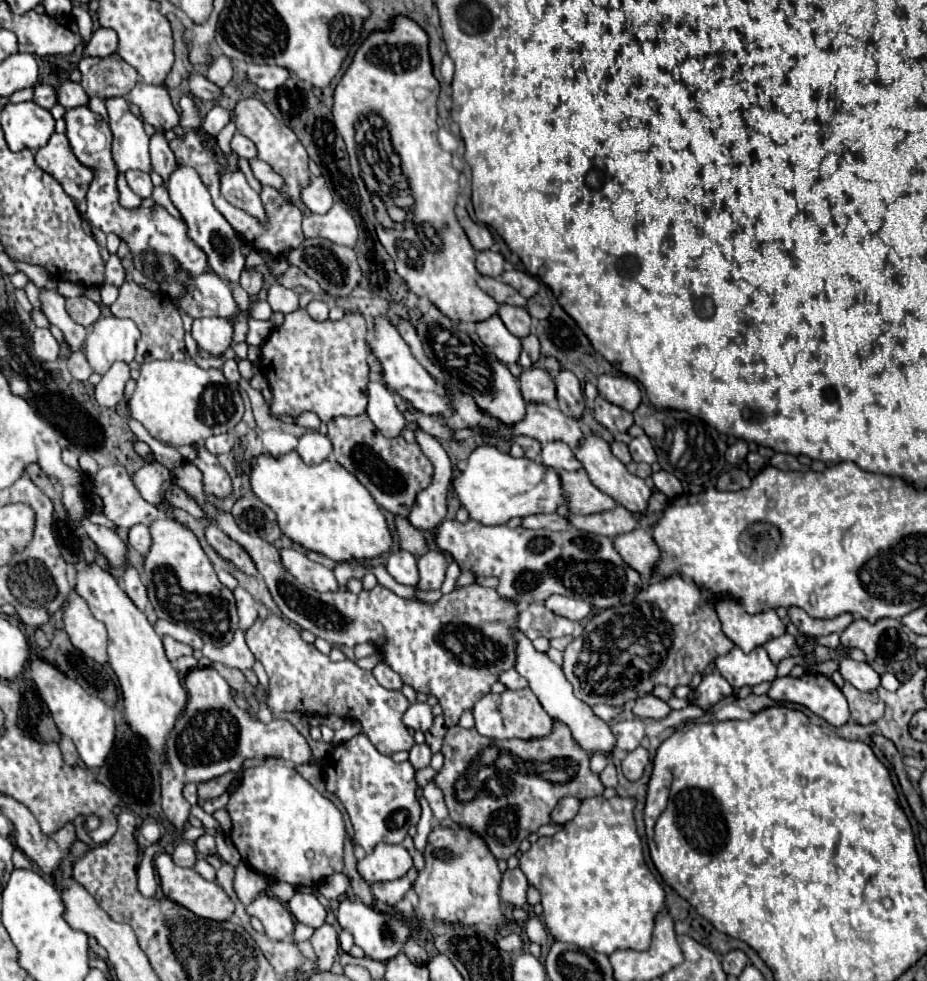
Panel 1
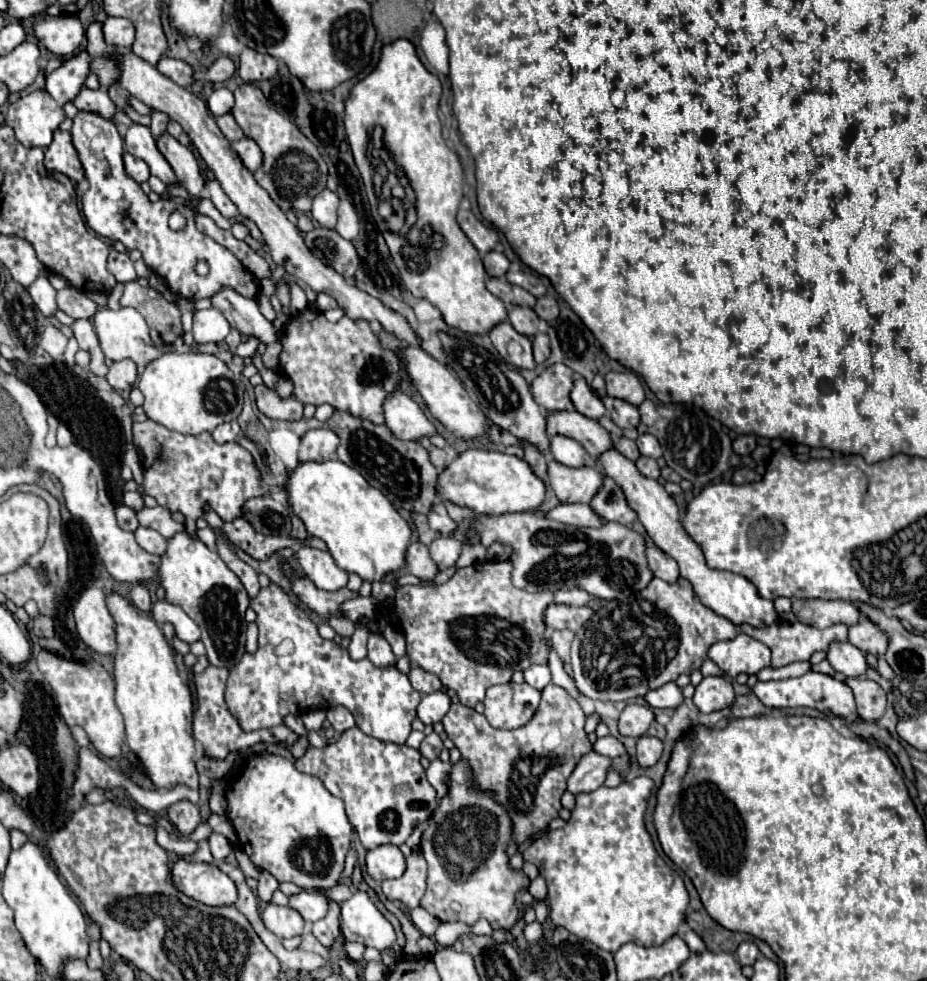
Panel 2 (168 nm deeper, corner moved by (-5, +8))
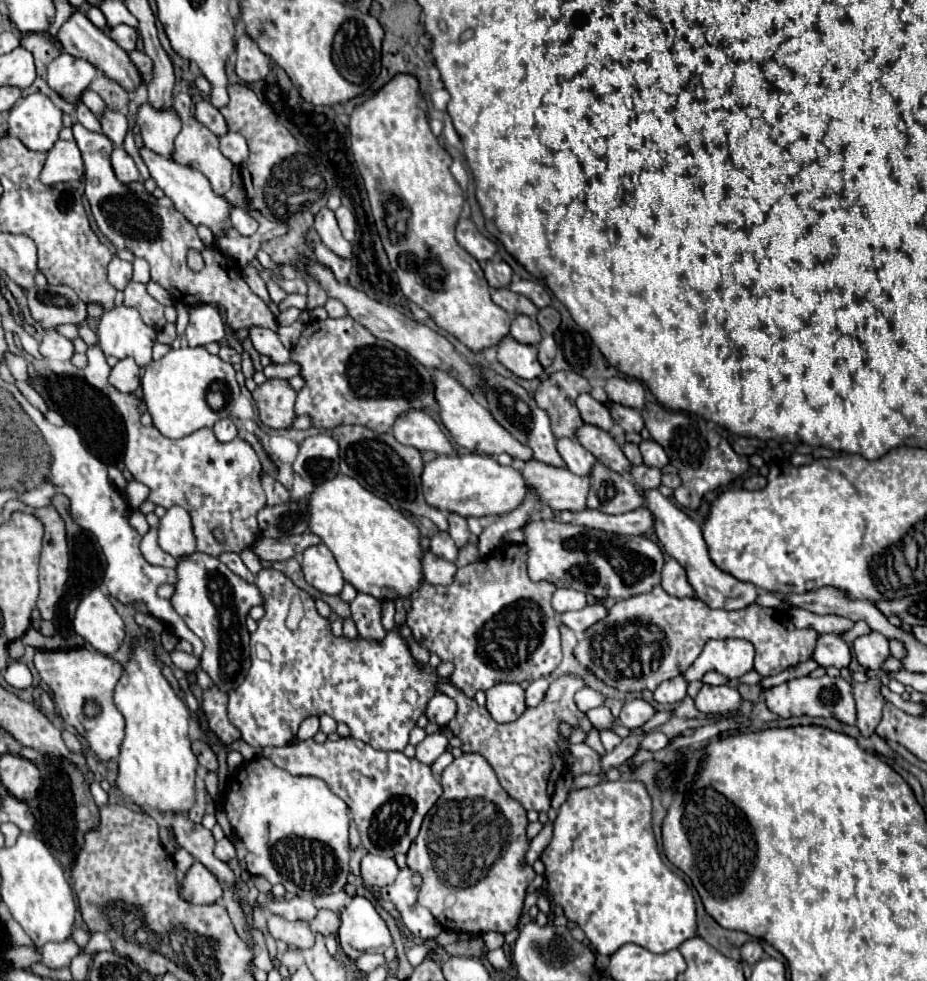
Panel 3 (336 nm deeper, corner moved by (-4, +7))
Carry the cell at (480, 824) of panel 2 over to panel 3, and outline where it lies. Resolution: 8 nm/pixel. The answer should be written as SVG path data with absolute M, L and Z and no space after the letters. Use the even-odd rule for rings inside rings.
M463 753L441 773L443 795L437 805L425 815L421 831L415 845L407 853L407 867L421 875L421 887L417 903L427 907L437 923L447 931L481 935L487 931L509 933L519 925L523 911L523 901L527 887L535 879L535 871L525 863L525 853L529 849L529 839L525 835L527 811L509 797L509 793L499 785L499 779L491 765L477 753ZM479 799L483 803L481 811L475 811L467 801Z

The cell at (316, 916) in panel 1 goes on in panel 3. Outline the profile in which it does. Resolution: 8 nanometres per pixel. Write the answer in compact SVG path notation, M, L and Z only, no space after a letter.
M259 893L259 903L265 911L273 915L281 915L287 921L311 921L317 915L317 907L301 897L291 897L291 899L281 899L281 901L269 901L265 893Z

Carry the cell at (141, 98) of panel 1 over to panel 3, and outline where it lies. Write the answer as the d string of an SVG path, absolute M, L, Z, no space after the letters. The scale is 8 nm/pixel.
M179 93L173 99L173 109L177 109L177 113L179 113L181 121L183 121L183 129L177 135L177 139L175 139L173 161L189 165L189 167L201 171L211 181L215 193L225 195L231 189L231 169L233 169L233 163L219 151L217 135L209 133L209 129L205 129L205 125L197 125L197 121L193 121L193 115L191 115L191 97L187 93Z

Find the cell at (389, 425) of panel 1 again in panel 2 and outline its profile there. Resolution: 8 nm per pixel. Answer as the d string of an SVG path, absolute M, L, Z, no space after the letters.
M400 388L392 390L386 396L382 408L386 426L400 440L418 440L420 436L432 436L436 432L436 428L424 416L420 406L412 398L408 398Z

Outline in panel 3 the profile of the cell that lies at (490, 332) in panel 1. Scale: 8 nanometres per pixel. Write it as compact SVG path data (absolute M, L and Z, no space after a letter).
M505 337L497 347L497 357L513 375L521 379L535 379L543 375L535 345L521 345L513 341L513 337Z

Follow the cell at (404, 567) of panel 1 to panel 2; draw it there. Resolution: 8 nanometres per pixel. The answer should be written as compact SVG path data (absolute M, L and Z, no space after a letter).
M412 542L406 550L406 564L404 564L404 570L408 574L414 574L422 580L432 580L436 574L438 574L438 568L436 564L430 560L430 554L428 554L428 546L420 544L420 542Z

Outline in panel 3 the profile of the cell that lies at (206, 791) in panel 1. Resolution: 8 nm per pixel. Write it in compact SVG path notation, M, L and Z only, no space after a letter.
M193 741L191 743L193 745L193 753L197 755L197 759L199 759L199 765L203 765L203 767L207 767L209 771L217 771L217 757L215 757L215 753L211 751L211 747L205 743L205 741Z

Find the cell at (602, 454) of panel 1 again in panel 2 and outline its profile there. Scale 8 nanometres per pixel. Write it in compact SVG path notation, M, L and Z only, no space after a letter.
M614 448L602 452L596 458L596 462L602 468L602 474L612 478L622 488L628 506L638 514L638 520L646 528L646 532L652 538L652 542L678 562L680 576L690 580L690 584L694 586L694 592L698 594L702 604L706 604L708 608L712 608L720 616L728 618L736 626L750 624L754 628L764 628L764 626L772 626L778 620L778 612L774 608L774 602L760 598L752 582L748 582L744 576L738 576L734 572L712 570L712 568L706 566L706 560L704 560L698 544L694 540L690 540L690 536L680 526L678 506L672 500L672 496L666 494L664 486L660 486L654 478L642 476L638 472L636 464L630 458L626 458L624 454L620 454L618 450L614 450Z

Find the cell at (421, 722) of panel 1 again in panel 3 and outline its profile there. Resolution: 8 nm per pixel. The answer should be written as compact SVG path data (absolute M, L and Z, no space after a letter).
M437 693L437 695L429 701L427 711L425 711L427 719L433 721L433 723L437 723L437 725L447 725L447 723L455 717L455 713L457 713L455 701L453 701L451 697L447 697L445 693Z

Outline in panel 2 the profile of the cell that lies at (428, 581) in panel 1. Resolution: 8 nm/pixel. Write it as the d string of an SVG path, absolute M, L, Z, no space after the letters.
M440 536L430 544L430 558L436 562L438 570L444 572L446 568L452 568L460 556L462 542L450 538L450 536Z

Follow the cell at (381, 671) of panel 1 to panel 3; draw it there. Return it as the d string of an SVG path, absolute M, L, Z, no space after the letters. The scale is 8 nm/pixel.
M357 593L357 597L351 601L351 617L361 637L373 641L381 641L385 637L387 631L381 625L381 609L383 603L365 593Z

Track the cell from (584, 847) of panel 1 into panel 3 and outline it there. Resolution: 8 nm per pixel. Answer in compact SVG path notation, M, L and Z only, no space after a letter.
M601 781L595 787L589 789L575 789L569 793L567 801L559 807L557 811L557 819L555 819L555 831L553 831L553 839L547 845L547 849L541 855L541 861L545 863L545 879L547 879L547 891L551 895L551 901L555 905L561 905L567 919L575 921L585 937L591 941L591 947L599 953L599 955L613 955L621 945L625 943L635 943L641 945L645 949L649 949L651 953L667 953L671 949L677 949L683 941L691 939L697 935L697 915L693 892L689 889L689 885L675 875L663 861L661 855L657 851L657 843L653 837L653 829L651 829L651 799L645 791L645 787L639 781Z

